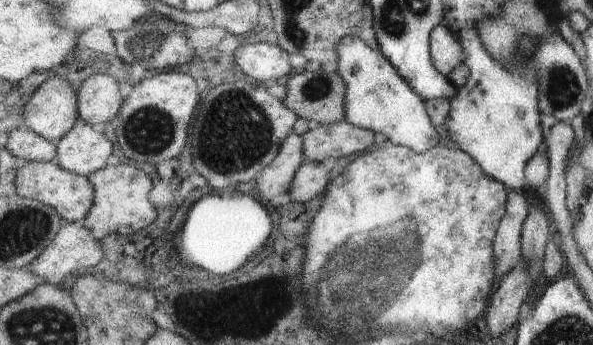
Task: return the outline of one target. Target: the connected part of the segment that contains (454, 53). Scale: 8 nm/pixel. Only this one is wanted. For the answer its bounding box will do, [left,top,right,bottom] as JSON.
[429,27,463,77]

